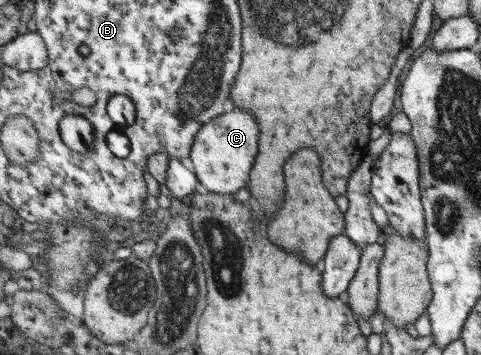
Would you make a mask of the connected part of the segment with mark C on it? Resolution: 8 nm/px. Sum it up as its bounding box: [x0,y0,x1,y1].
[190,104,258,194]

